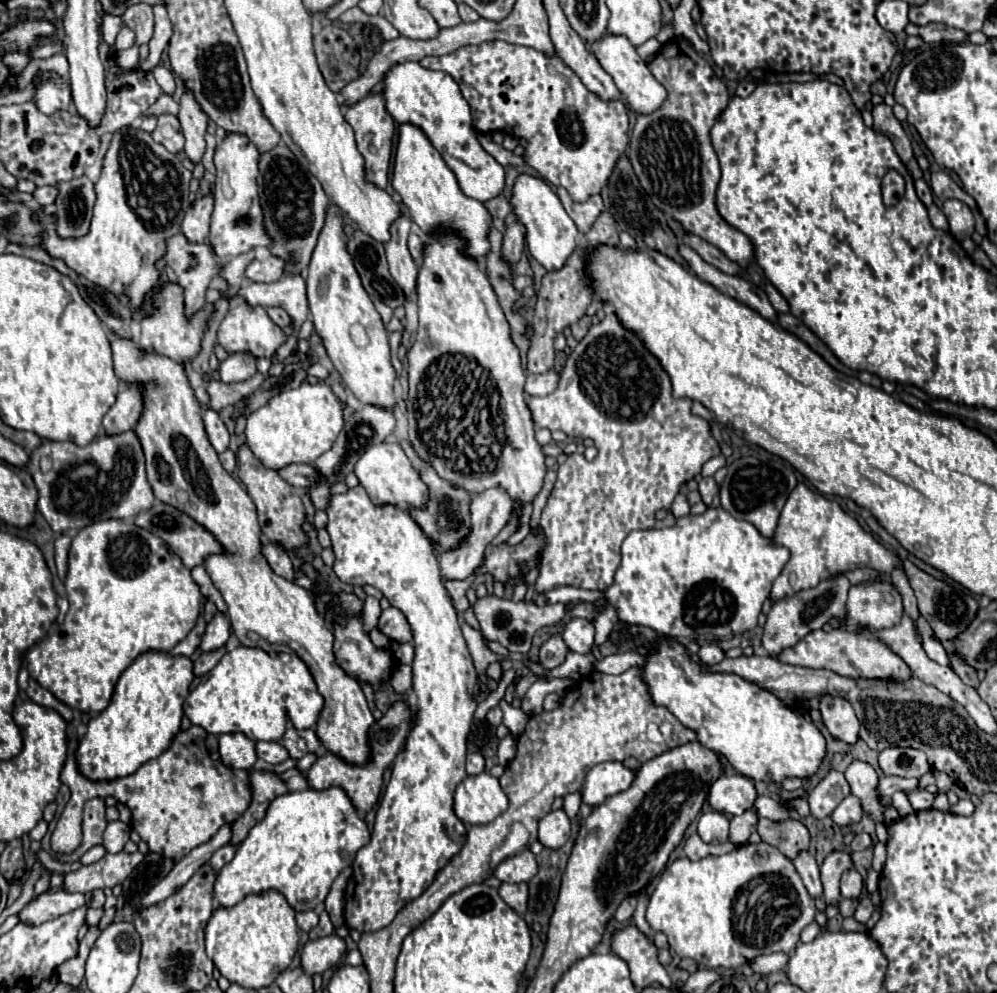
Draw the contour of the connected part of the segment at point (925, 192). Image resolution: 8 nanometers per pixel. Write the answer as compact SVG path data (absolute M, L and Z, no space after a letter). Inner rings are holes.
M916 180L914 186L916 186L916 194L918 194L918 198L922 200L922 204L924 204L926 208L930 208L930 206L932 206L932 190L930 190L930 186L928 186L924 180Z

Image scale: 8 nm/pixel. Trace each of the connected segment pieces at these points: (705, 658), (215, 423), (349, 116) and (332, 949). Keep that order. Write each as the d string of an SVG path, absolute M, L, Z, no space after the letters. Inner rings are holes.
M702 644L702 648L700 648L700 652L696 654L696 658L698 658L700 662L712 666L712 664L722 662L726 656L724 656L724 650L722 650L720 646L716 646L716 644Z
M206 408L204 414L202 414L202 420L204 420L204 428L206 428L206 434L208 434L208 440L210 444L214 446L214 450L220 454L228 448L228 442L230 442L230 434L224 426L224 422L220 420L218 412L214 412L212 408Z
M368 94L362 100L358 100L356 104L352 104L344 114L346 122L356 132L358 150L366 160L366 180L374 182L380 188L386 188L386 184L388 184L388 168L390 168L390 156L392 156L392 136L394 136L394 130L396 130L394 118L386 112L384 104L386 102L384 102L382 94Z
M324 936L324 938L316 938L310 940L302 952L302 968L314 976L314 974L324 974L326 970L334 968L342 956L346 954L346 942L336 936Z

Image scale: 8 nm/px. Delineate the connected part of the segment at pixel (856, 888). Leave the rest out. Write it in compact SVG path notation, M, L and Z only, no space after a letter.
M850 868L848 872L842 874L842 880L840 880L842 898L858 898L862 888L864 888L864 880L854 868Z

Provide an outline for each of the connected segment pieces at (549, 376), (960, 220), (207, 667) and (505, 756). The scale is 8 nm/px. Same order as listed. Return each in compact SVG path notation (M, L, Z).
M548 370L544 374L528 374L526 378L526 392L530 396L546 396L558 388L560 374L556 370Z
M946 200L942 210L944 210L946 218L948 218L950 232L958 240L964 240L964 238L972 236L972 232L974 232L974 216L972 216L970 208L964 202L960 202L960 200Z
M226 646L216 648L214 652L202 652L202 654L198 656L198 660L194 662L194 674L196 674L196 676L202 676L202 674L210 672L224 654L226 654Z
M508 734L506 738L500 740L500 746L498 746L498 760L500 760L500 766L508 766L514 756L516 756L516 736Z

